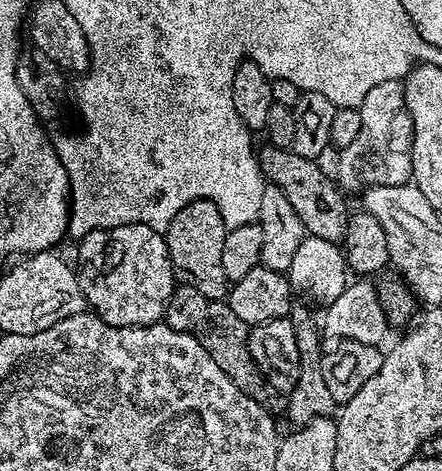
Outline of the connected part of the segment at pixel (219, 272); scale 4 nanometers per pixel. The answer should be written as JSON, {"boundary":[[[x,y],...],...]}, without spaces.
{"boundary":[[[210,199],[191,201],[167,225],[163,232],[167,253],[171,257],[174,280],[180,286],[195,289],[195,293],[203,293],[208,299],[224,300],[230,289],[227,273],[223,273],[223,241],[226,233],[223,213]]]}

